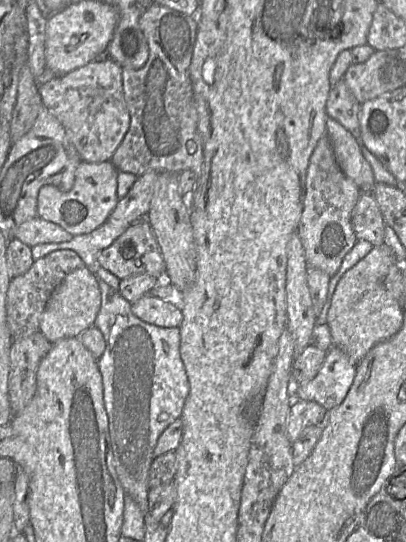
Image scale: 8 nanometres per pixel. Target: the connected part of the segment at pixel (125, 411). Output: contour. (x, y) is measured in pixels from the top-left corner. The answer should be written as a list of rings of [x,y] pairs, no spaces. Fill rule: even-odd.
[[[109,223],[88,234],[63,243],[39,244],[31,248],[34,261],[59,250],[72,250],[95,275],[101,291],[101,306],[94,325],[103,334],[106,348],[98,359],[102,376],[103,400],[108,416],[109,447],[117,477],[126,497],[148,509],[148,475],[153,452],[163,431],[181,418],[189,394],[189,382],[180,356],[180,329],[146,323],[136,317],[131,304],[119,291],[120,279],[98,262],[99,254],[119,238],[130,225]]]

